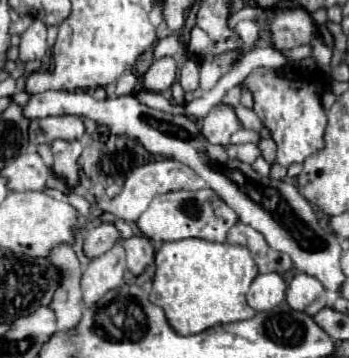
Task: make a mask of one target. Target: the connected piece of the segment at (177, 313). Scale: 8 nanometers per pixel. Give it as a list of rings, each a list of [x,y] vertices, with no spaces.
[[[185,238],[163,242],[157,250],[155,264],[157,270],[149,298],[153,304],[165,308],[165,316],[169,316],[169,324],[173,324],[177,332],[197,334],[217,324],[229,324],[255,316],[255,310],[245,300],[245,294],[257,276],[257,264],[249,248],[201,238]]]

